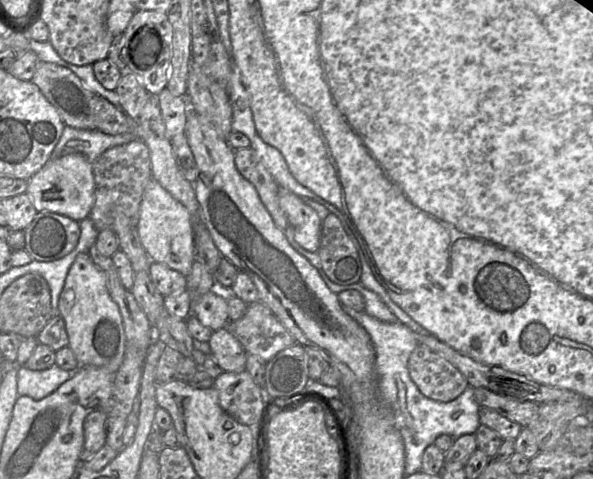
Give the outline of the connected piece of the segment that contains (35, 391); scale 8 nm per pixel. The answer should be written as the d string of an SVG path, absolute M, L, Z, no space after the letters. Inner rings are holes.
M56 363L44 370L30 370L25 365L17 367L17 393L41 400L70 379L74 371L64 370Z

